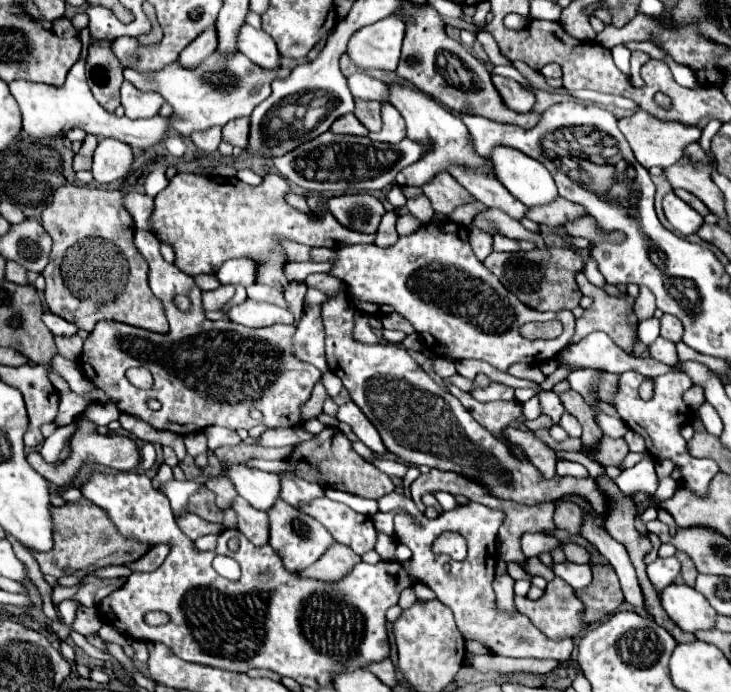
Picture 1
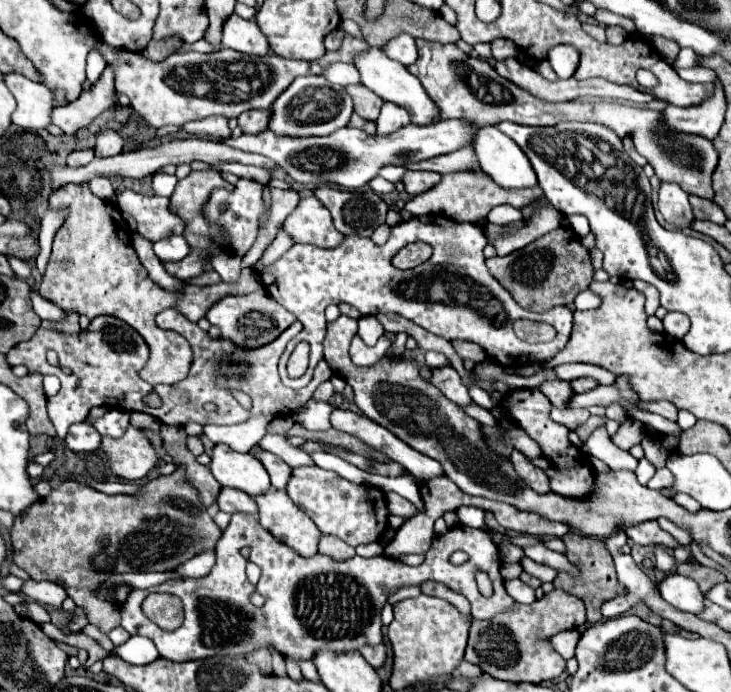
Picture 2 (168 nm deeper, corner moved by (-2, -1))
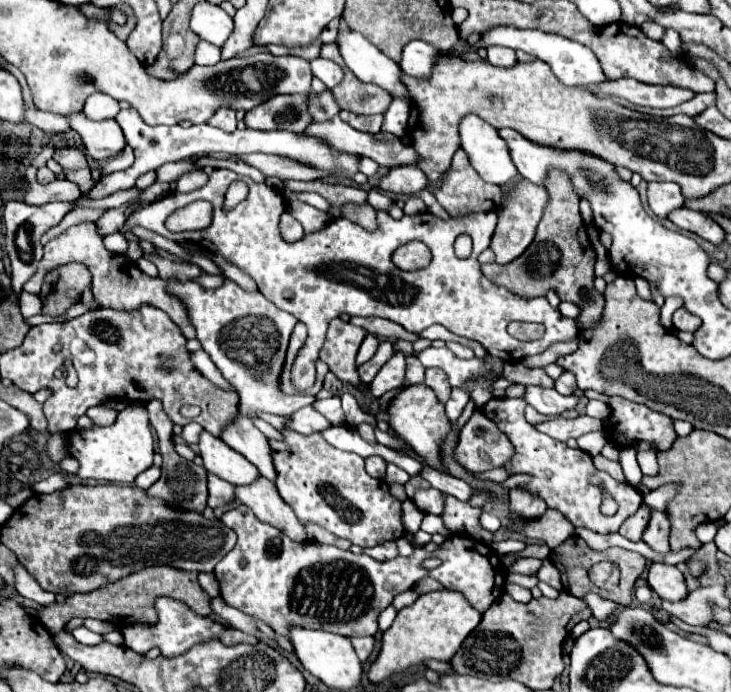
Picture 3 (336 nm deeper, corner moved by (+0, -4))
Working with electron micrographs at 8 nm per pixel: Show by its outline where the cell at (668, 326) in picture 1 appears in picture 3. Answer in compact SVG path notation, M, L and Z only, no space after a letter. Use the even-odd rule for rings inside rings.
M678 308L676 312L674 312L674 318L672 318L672 324L674 324L674 328L676 330L688 330L688 332L696 332L698 328L700 328L700 320L694 316L694 314L690 314L690 312L686 312L686 308Z

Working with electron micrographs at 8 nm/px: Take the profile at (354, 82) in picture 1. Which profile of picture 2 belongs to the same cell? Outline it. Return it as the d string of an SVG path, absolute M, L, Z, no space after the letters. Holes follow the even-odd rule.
M334 63L324 71L324 75L328 77L328 81L332 81L336 85L342 85L342 87L362 83L358 69L354 65L350 65L350 63Z

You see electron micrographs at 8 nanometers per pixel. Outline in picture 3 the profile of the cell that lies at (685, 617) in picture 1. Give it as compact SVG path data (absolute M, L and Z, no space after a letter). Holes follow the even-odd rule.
M652 562L646 580L650 588L664 600L682 600L688 594L684 576L676 566L664 562Z

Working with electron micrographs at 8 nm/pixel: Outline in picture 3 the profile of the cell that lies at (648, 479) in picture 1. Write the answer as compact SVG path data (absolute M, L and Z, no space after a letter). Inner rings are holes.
M503 467L492 469L483 473L472 473L476 478L481 480L491 480L495 482L502 482L509 478L508 473Z

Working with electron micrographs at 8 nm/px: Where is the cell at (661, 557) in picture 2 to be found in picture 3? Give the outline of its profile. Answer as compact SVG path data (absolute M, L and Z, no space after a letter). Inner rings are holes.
M650 510L650 522L646 526L646 532L642 540L656 552L666 554L670 550L668 546L668 534L670 534L670 520L664 510Z

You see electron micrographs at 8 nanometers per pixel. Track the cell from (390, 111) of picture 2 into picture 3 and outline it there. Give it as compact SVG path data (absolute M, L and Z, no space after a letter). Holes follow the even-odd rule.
M394 98L390 108L384 114L384 124L382 124L382 132L390 132L398 138L402 138L406 134L406 124L408 124L408 114L410 114L410 100L402 100L402 98Z

